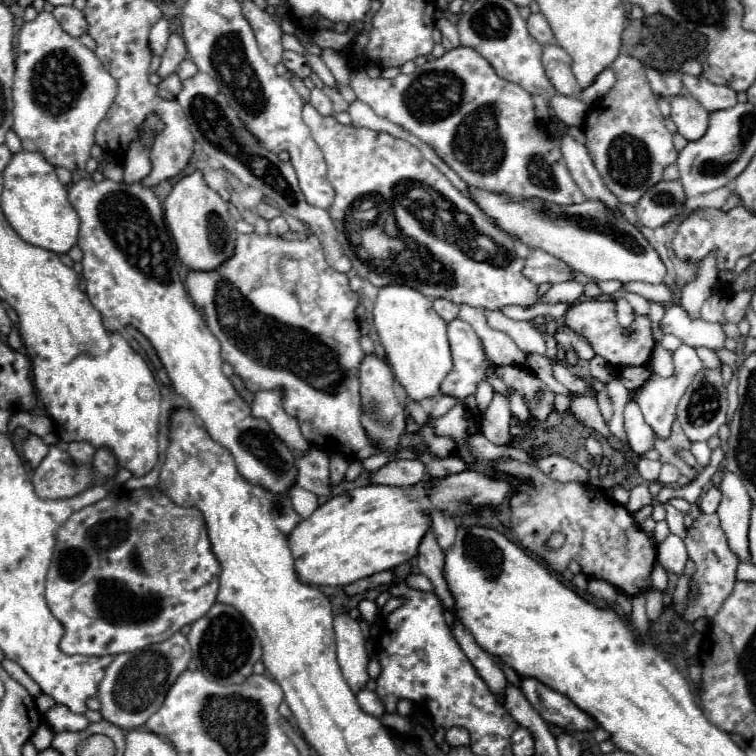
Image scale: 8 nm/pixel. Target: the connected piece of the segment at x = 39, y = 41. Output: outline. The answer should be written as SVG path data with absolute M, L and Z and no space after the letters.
M39 12L35 20L25 22L17 38L17 60L15 60L15 84L13 84L13 132L21 138L23 150L41 152L53 166L63 166L67 170L83 170L87 158L91 156L91 146L95 144L95 128L105 118L113 98L117 94L115 78L107 74L99 58L79 42L79 38L69 36L51 12Z

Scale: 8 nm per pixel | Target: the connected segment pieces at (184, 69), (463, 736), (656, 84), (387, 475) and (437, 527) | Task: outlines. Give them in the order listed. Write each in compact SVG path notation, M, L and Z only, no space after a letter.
M183 60L179 66L177 66L177 74L181 80L187 80L187 78L193 78L197 74L197 66L191 62L191 60Z
M451 728L445 734L445 740L449 742L449 746L467 746L469 744L469 732L465 728Z
M651 66L645 68L647 70L647 80L653 88L653 92L657 96L673 96L673 94L681 94L683 92L683 84L681 84L681 76L675 70L665 70L659 72Z
M395 460L383 468L371 472L373 484L393 484L393 486L411 486L423 480L425 466L419 460Z
M433 512L433 534L443 550L447 550L455 542L457 524L455 518L445 518L441 512Z

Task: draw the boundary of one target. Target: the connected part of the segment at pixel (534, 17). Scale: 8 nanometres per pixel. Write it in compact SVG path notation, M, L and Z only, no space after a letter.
M535 12L527 18L527 28L529 28L529 34L541 42L541 44L549 44L553 42L553 32L551 32L551 26L547 22L547 18L543 18L541 12Z

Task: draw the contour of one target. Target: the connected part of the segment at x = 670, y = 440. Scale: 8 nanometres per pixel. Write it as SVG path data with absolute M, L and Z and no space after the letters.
M675 420L671 426L671 434L667 438L655 438L655 450L661 454L661 462L669 462L673 466L677 466L681 470L681 474L685 474L689 480L695 478L695 470L683 462L683 458L679 458L677 454L681 450L689 450L691 442L689 438L683 434L679 422Z

